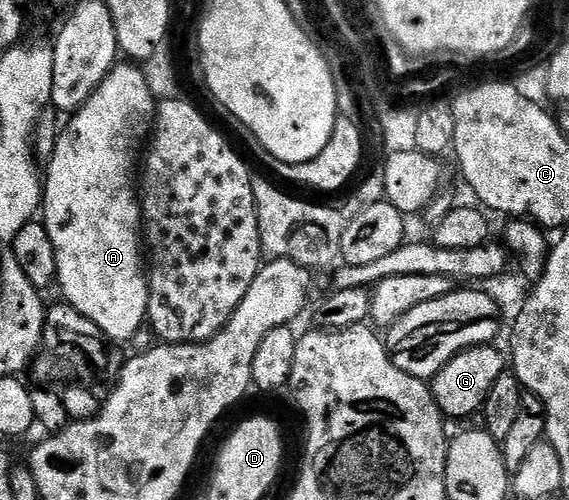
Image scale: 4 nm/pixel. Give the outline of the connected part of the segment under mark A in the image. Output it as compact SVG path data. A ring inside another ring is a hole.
M117 63L109 71L104 82L100 84L98 91L94 91L94 95L77 113L71 114L69 121L72 122L69 123L68 130L65 128L59 134L56 150L51 161L47 164L46 176L43 178L42 223L50 235L50 243L54 243L54 251L58 259L58 271L56 272L58 289L64 292L63 300L78 311L82 311L82 315L86 315L86 319L93 321L103 331L105 338L109 342L128 341L143 325L144 328L146 325L148 315L148 277L146 276L145 254L144 257L140 254L140 245L142 249L142 201L138 196L137 178L136 181L132 178L132 172L136 169L136 148L143 143L144 136L146 136L146 141L149 134L153 132L157 112L158 100L150 91L150 85L147 83L147 77L143 68L136 63Z

